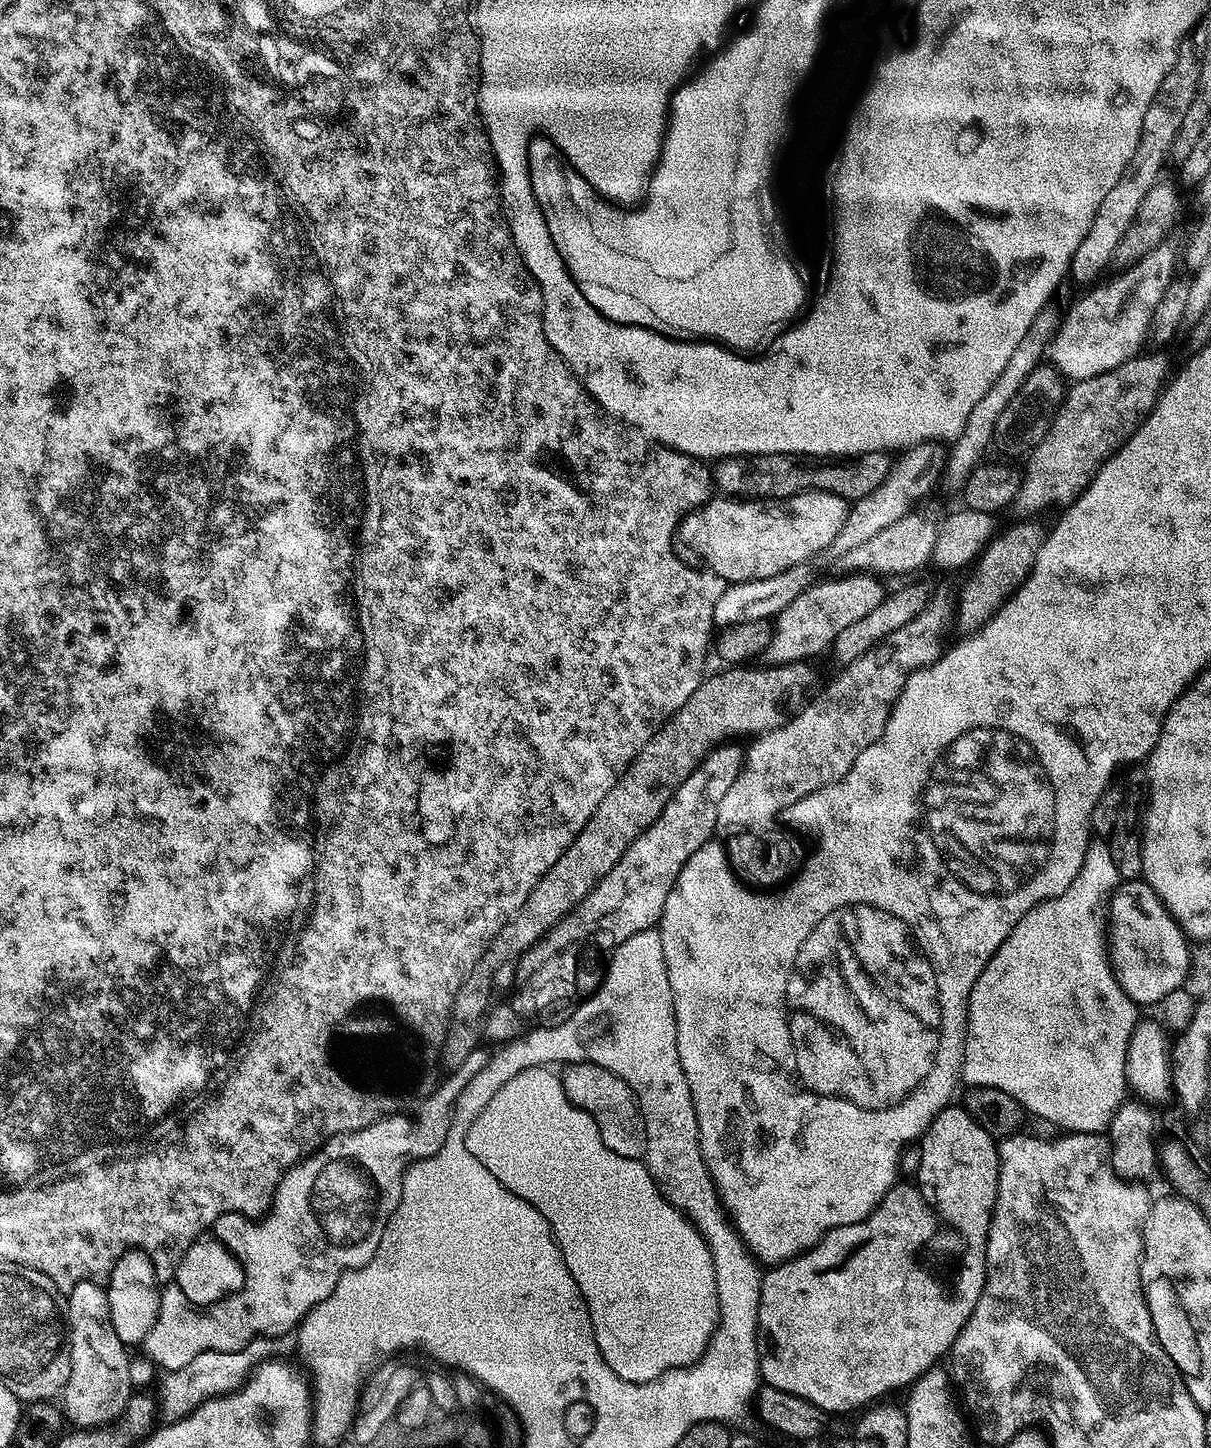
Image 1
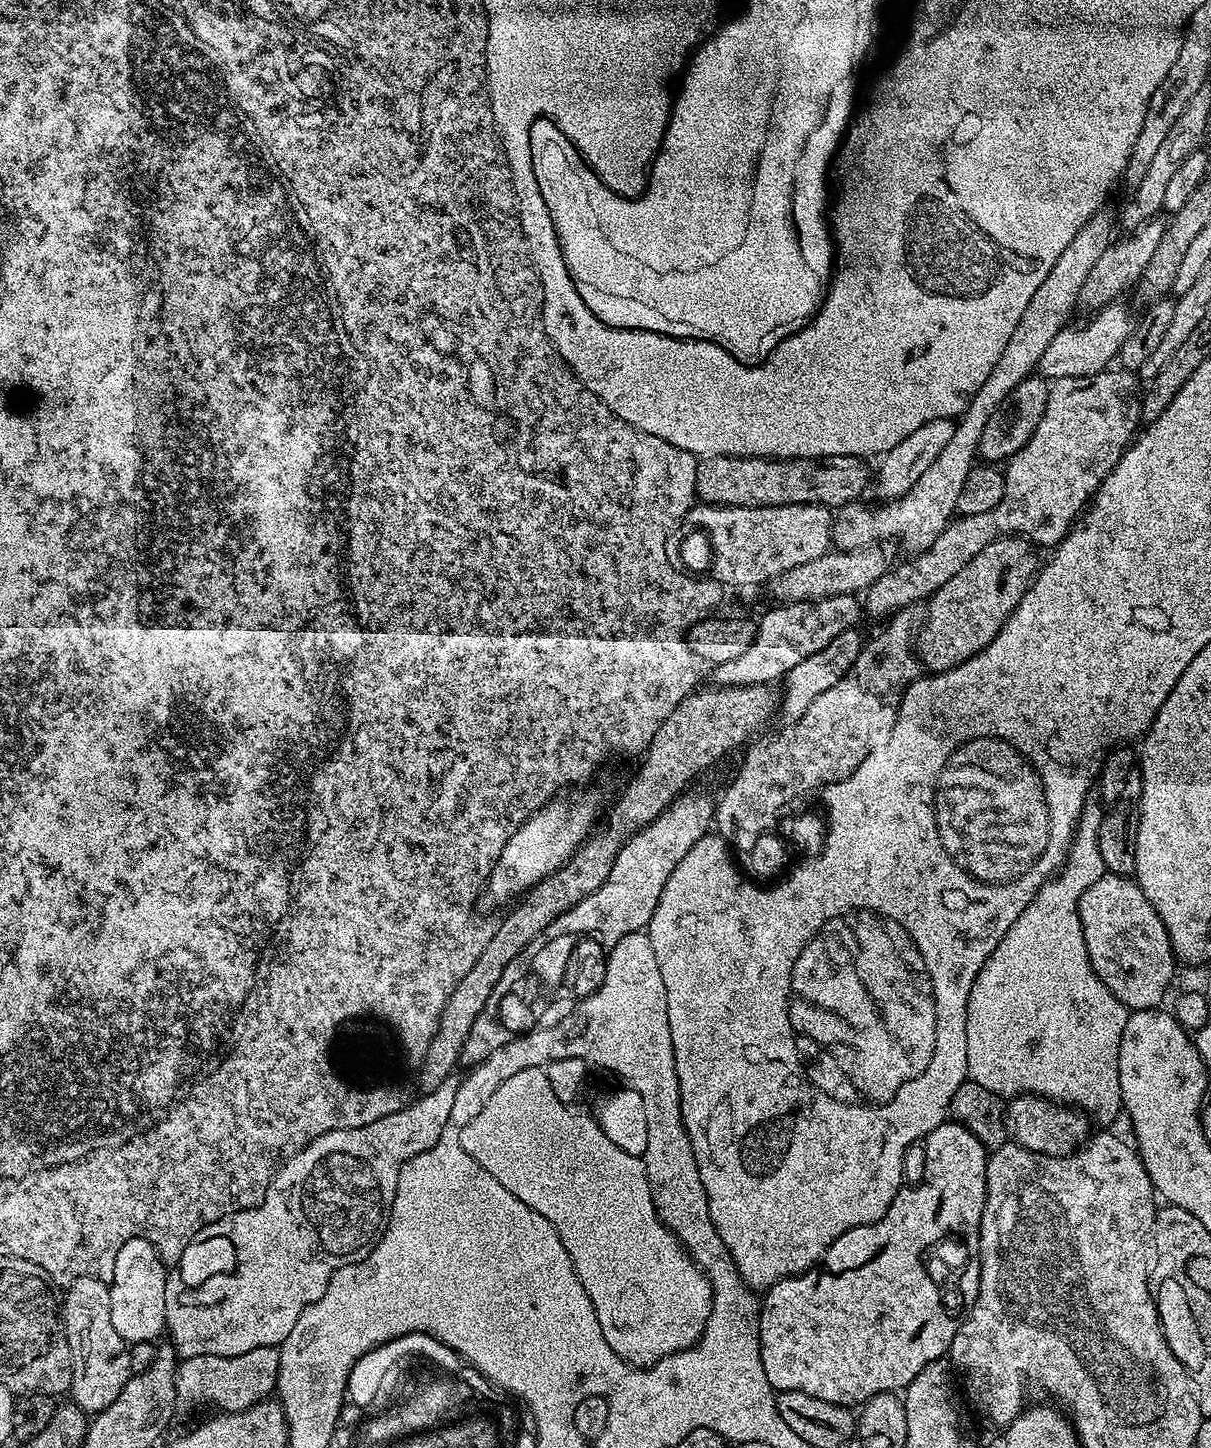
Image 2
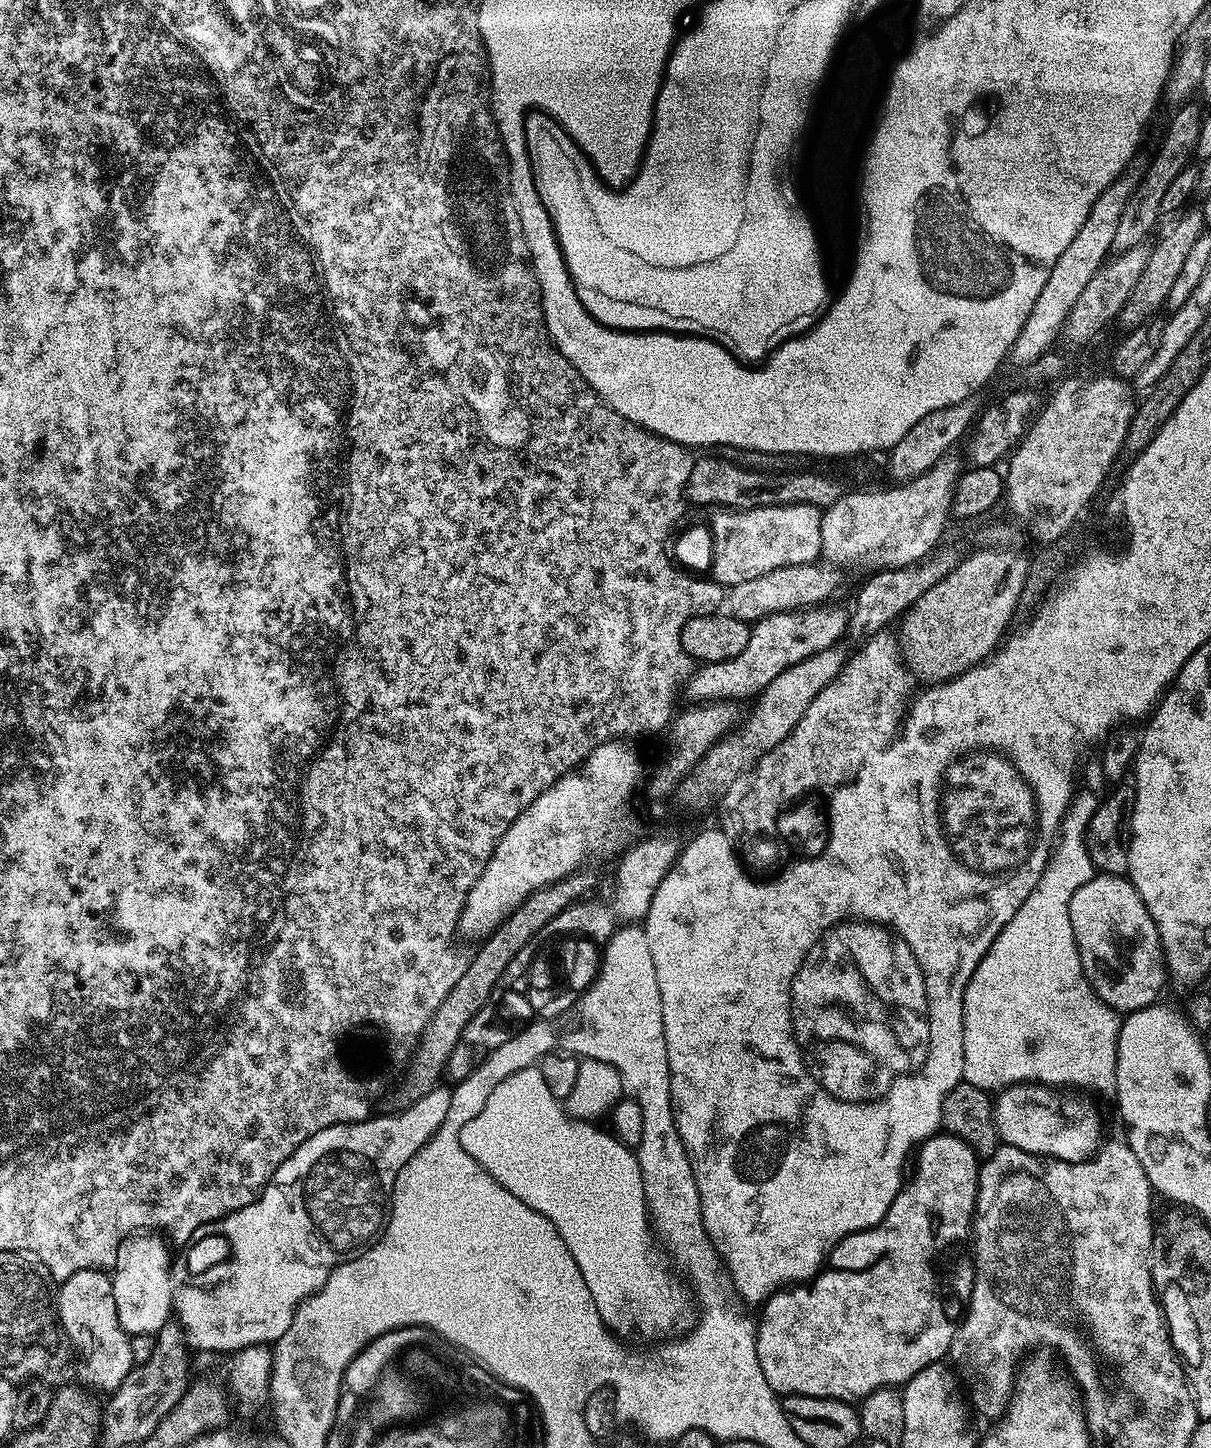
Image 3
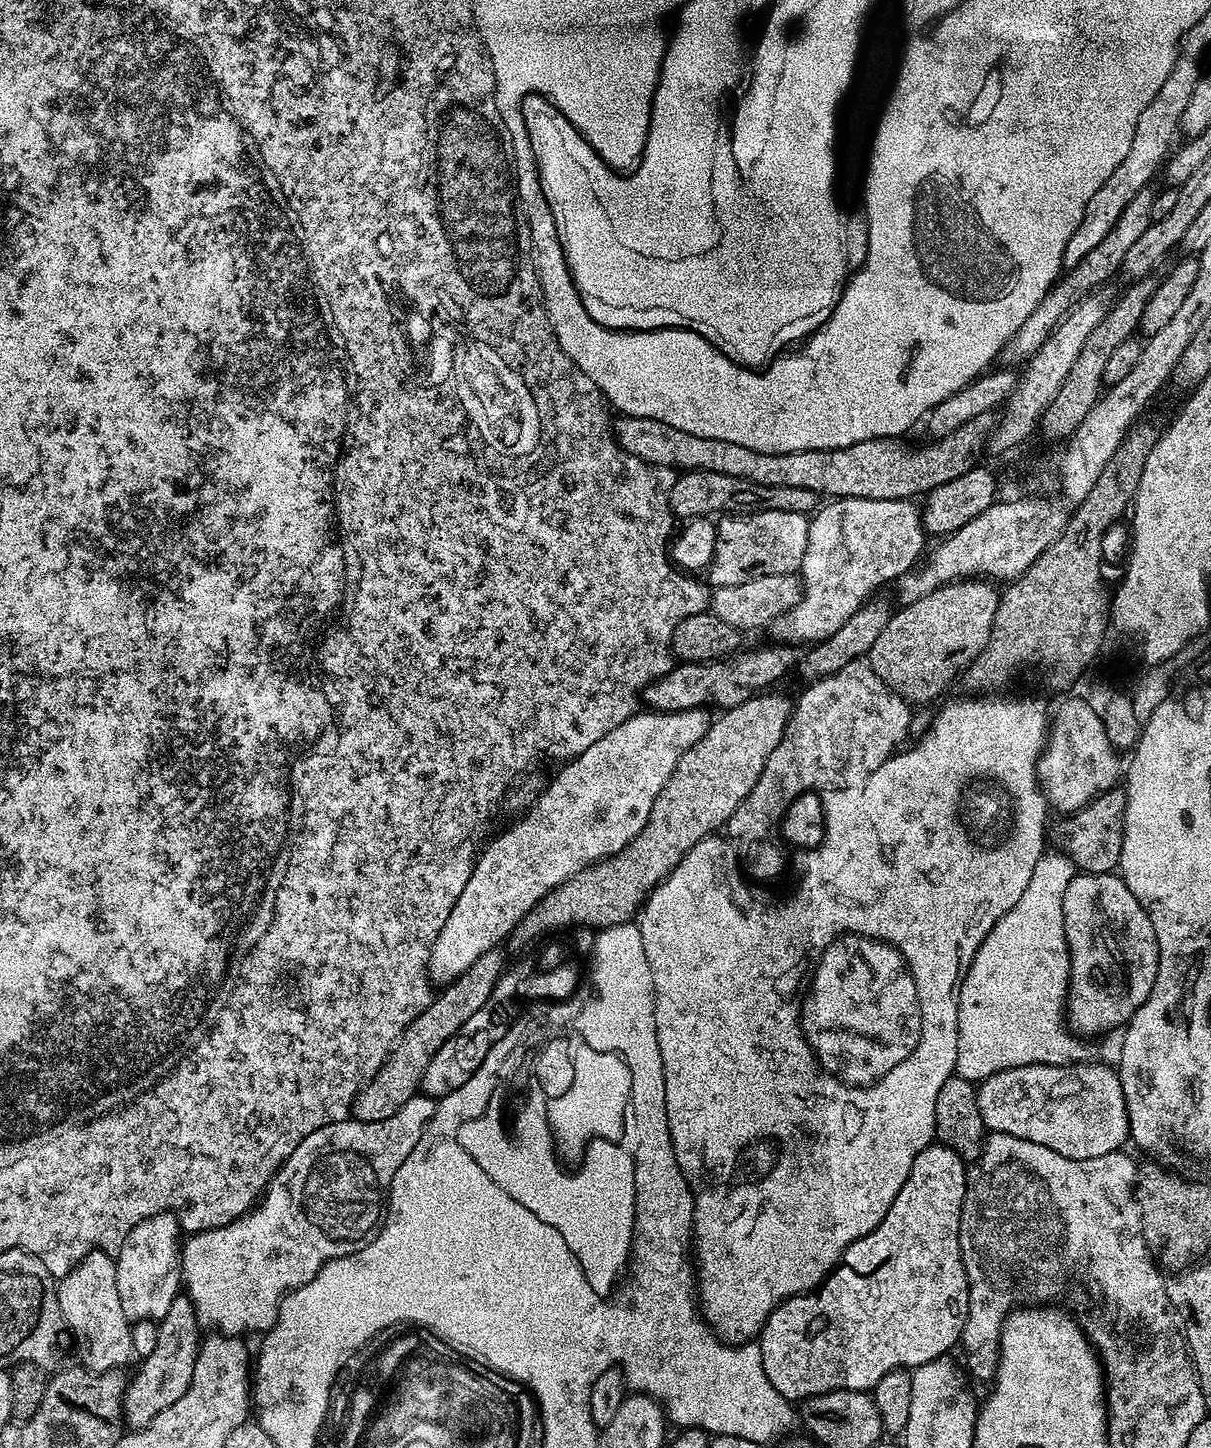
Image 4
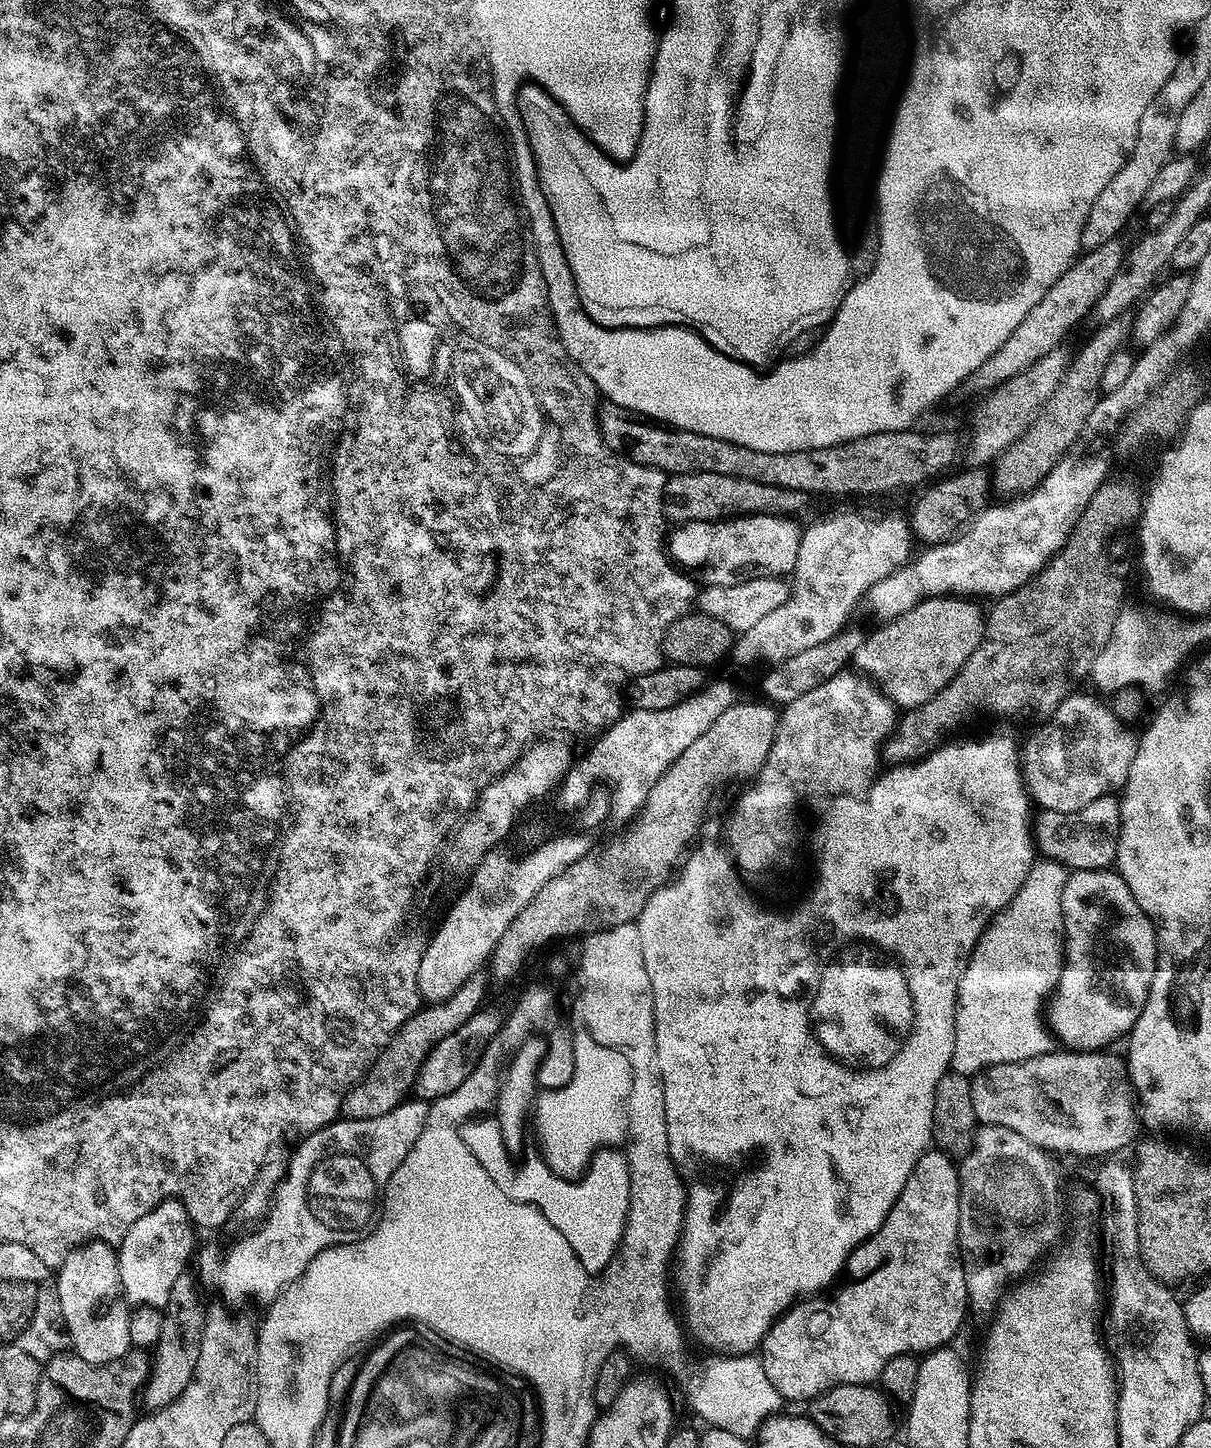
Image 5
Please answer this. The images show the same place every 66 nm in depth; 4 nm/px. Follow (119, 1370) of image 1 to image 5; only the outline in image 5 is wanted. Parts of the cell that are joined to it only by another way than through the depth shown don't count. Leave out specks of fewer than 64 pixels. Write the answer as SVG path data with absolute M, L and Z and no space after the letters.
M94 1239L87 1244L77 1244L66 1254L55 1277L71 1351L91 1364L109 1364L125 1356L132 1348L128 1317L130 1305L120 1287L117 1249Z

